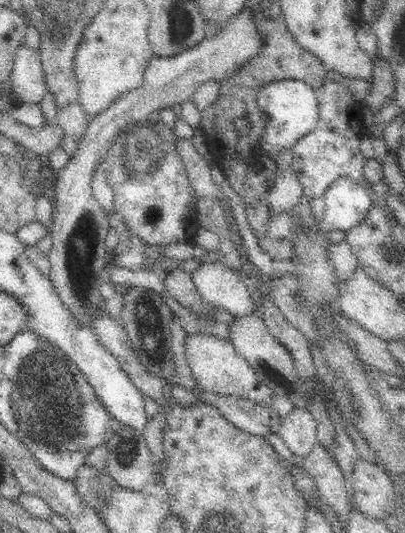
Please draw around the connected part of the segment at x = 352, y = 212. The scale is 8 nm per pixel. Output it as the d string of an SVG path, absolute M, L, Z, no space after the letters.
M349 177L339 178L326 193L324 201L326 211L324 216L317 222L318 228L321 228L324 232L339 230L339 232L347 233L357 225L363 224L367 215L372 212L372 202L368 194L361 189L355 180L351 180Z

